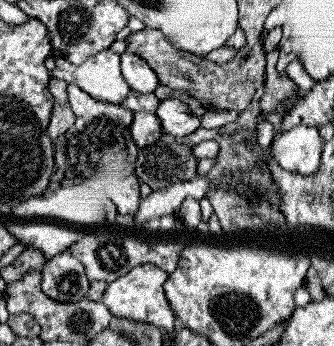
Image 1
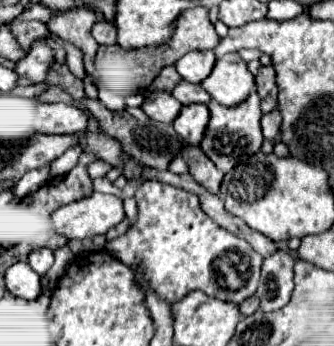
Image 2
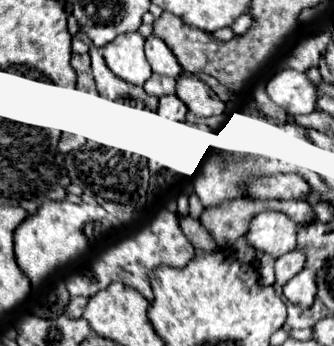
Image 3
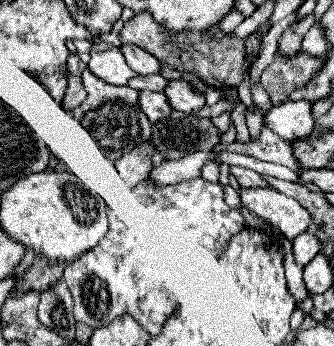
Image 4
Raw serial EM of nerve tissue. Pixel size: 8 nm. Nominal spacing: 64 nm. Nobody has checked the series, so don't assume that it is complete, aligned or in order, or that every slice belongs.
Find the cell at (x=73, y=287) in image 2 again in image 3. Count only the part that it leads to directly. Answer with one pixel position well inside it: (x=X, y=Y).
(x=213, y=329)

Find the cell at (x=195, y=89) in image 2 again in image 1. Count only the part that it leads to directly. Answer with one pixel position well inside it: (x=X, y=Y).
(x=136, y=102)

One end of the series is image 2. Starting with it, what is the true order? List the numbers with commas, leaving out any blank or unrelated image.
2, 4, 1, 3

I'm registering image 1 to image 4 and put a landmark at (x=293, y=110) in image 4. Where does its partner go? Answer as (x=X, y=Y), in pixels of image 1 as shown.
(x=294, y=135)

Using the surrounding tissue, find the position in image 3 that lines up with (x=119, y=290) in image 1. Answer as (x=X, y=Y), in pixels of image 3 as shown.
(x=96, y=306)

